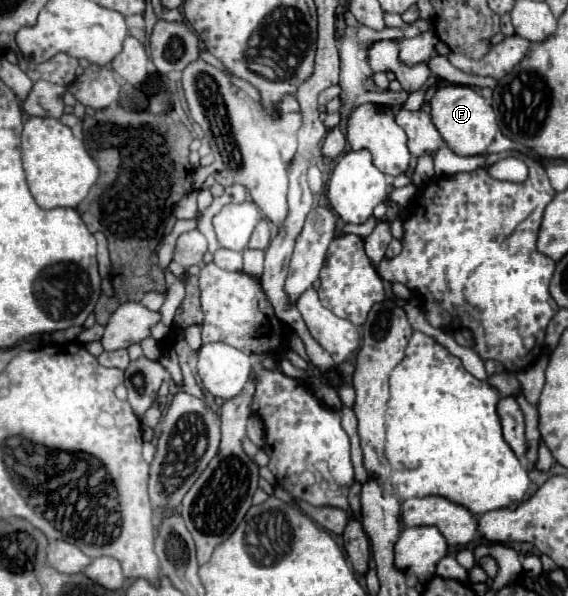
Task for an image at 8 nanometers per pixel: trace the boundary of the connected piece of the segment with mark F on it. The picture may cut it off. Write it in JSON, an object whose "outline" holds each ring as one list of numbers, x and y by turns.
{"outline":[[441,86,431,100,431,118,441,132,445,144,459,156,483,156,497,134,497,120,493,108,469,86]]}

